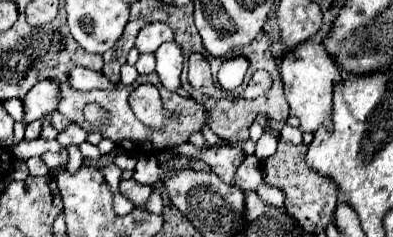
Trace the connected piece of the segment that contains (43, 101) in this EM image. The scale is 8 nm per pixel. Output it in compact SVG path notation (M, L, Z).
M42 79L38 81L22 99L24 101L24 123L44 119L50 115L60 103L60 85L58 81Z

